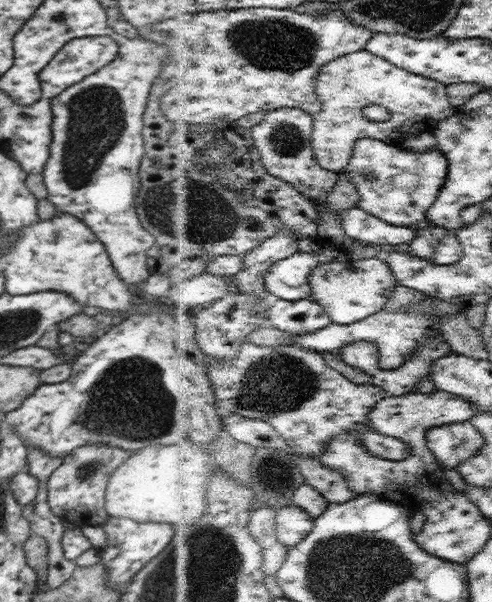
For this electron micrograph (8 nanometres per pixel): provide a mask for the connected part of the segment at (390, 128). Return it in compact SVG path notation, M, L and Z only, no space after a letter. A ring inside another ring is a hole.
M367 49L340 56L326 64L319 76L317 90L324 108L321 114L314 117L314 151L327 170L338 173L350 168L361 139L376 138L401 147L412 136L435 133L444 120L458 112L451 101L447 84L397 66ZM371 104L391 109L392 120L371 120L365 114L365 108Z

